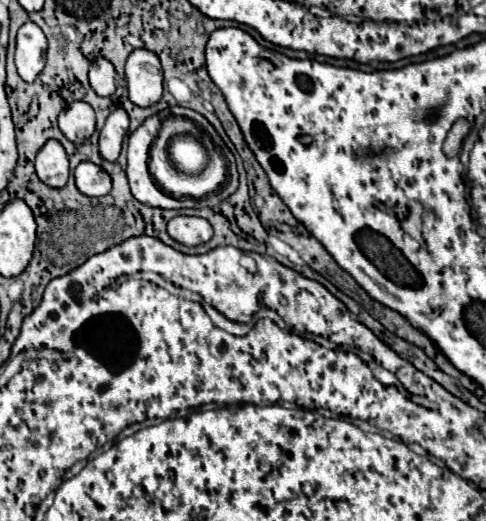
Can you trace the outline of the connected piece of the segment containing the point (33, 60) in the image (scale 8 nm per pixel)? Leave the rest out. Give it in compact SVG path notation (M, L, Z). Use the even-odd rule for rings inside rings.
M26 21L16 35L16 67L24 81L34 81L46 63L46 37L34 21Z

